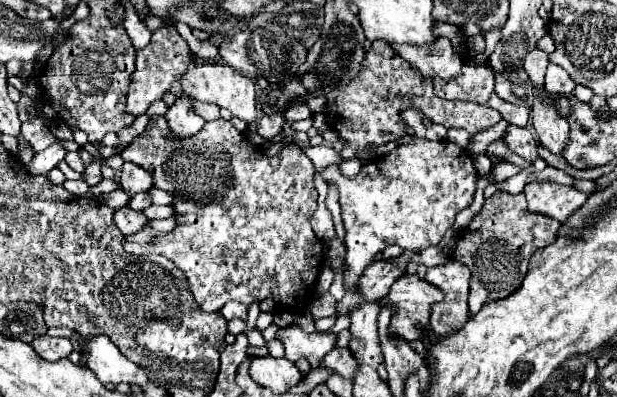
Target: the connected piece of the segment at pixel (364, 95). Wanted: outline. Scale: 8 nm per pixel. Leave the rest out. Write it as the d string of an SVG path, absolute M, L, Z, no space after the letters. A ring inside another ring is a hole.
M377 39L365 53L365 59L361 63L361 75L357 75L357 79L351 79L347 85L333 89L327 97L329 125L347 141L341 157L359 159L361 165L365 165L369 161L369 147L379 147L403 137L405 121L399 117L399 111L403 111L405 107L421 109L431 123L445 125L447 129L461 127L471 135L485 131L501 119L501 115L487 105L437 99L433 95L431 79L423 77L415 67L395 55L389 43Z

